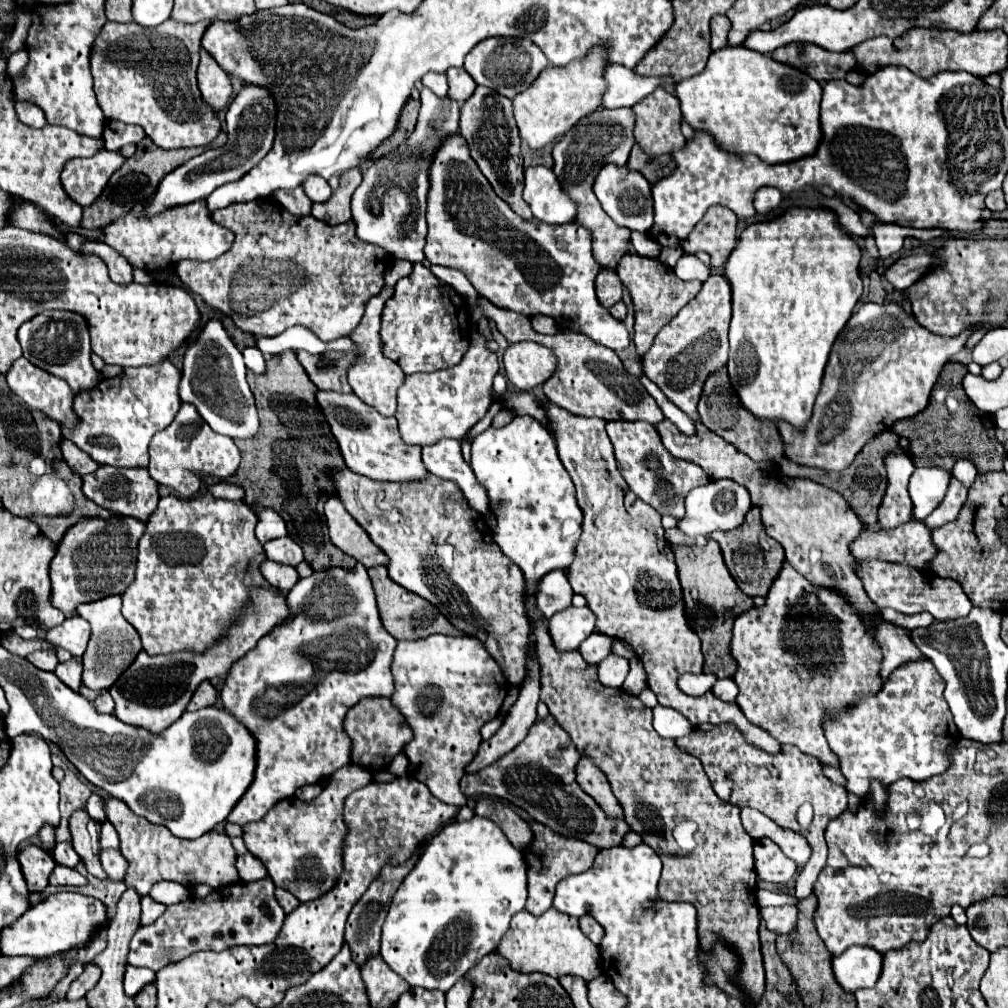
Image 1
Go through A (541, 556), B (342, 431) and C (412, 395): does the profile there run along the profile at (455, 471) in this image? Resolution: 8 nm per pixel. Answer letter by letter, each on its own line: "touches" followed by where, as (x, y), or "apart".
A: touches (482, 488)
B: touches (422, 461)
C: touches (441, 440)

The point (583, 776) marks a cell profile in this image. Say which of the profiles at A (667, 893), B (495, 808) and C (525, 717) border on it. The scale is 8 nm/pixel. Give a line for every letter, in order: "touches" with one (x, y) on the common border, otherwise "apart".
A: touches (607, 781)
B: apart
C: apart

